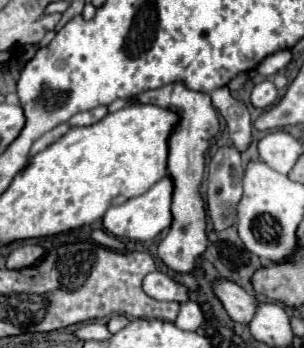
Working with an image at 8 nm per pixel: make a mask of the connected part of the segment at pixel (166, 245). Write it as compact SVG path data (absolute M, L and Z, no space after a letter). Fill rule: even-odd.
M181 83L165 85L161 89L145 91L137 95L137 101L141 103L153 103L165 109L171 109L181 115L181 123L173 131L169 139L169 175L175 183L173 193L173 223L167 233L167 237L159 243L159 257L161 261L181 273L197 273L197 259L207 249L207 235L205 235L205 205L199 195L199 183L203 177L205 167L205 149L209 145L209 139L217 135L219 121L217 111L213 109L211 97L207 93L189 91Z

